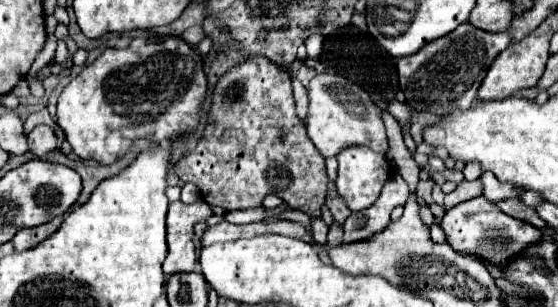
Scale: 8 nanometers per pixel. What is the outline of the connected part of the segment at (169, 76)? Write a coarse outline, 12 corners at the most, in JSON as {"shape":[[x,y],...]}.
{"shape":[[179,37],[105,49],[57,125],[109,165],[191,131],[207,79]]}

